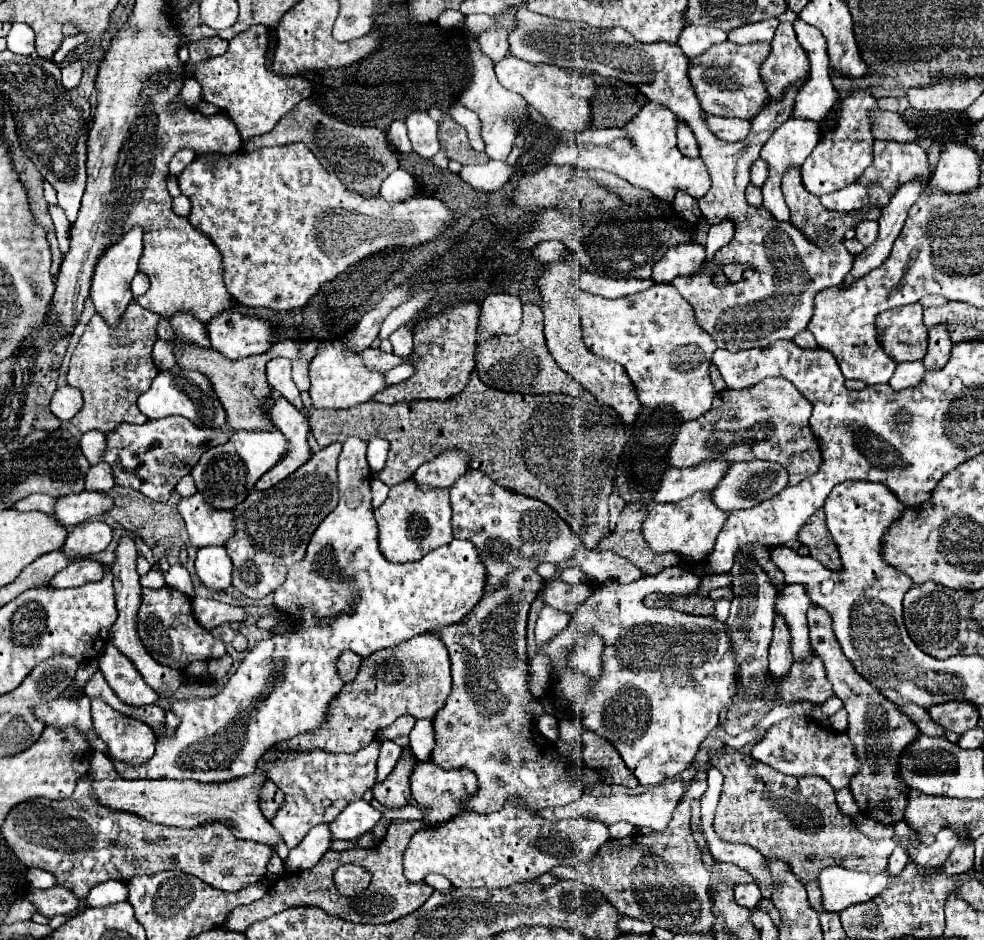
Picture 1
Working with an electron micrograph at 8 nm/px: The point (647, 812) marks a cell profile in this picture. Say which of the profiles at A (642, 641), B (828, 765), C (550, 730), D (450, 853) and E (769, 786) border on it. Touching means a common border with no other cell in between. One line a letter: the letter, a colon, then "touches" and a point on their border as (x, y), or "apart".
A: touches (659, 783)
B: apart
C: apart
D: touches (570, 818)
E: apart

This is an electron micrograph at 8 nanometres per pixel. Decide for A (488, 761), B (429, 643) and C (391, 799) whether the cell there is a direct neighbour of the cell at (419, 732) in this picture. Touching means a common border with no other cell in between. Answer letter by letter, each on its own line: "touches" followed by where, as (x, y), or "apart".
A: touches (434, 739)
B: touches (425, 718)
C: touches (412, 753)

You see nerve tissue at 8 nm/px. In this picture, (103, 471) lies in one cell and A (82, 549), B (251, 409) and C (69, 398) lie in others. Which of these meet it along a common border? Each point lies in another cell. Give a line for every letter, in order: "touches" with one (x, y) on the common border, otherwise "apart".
A: apart
B: apart
C: apart

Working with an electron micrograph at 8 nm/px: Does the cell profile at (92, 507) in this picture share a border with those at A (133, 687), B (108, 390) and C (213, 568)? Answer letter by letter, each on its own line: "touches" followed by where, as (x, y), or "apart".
A: apart
B: apart
C: apart

